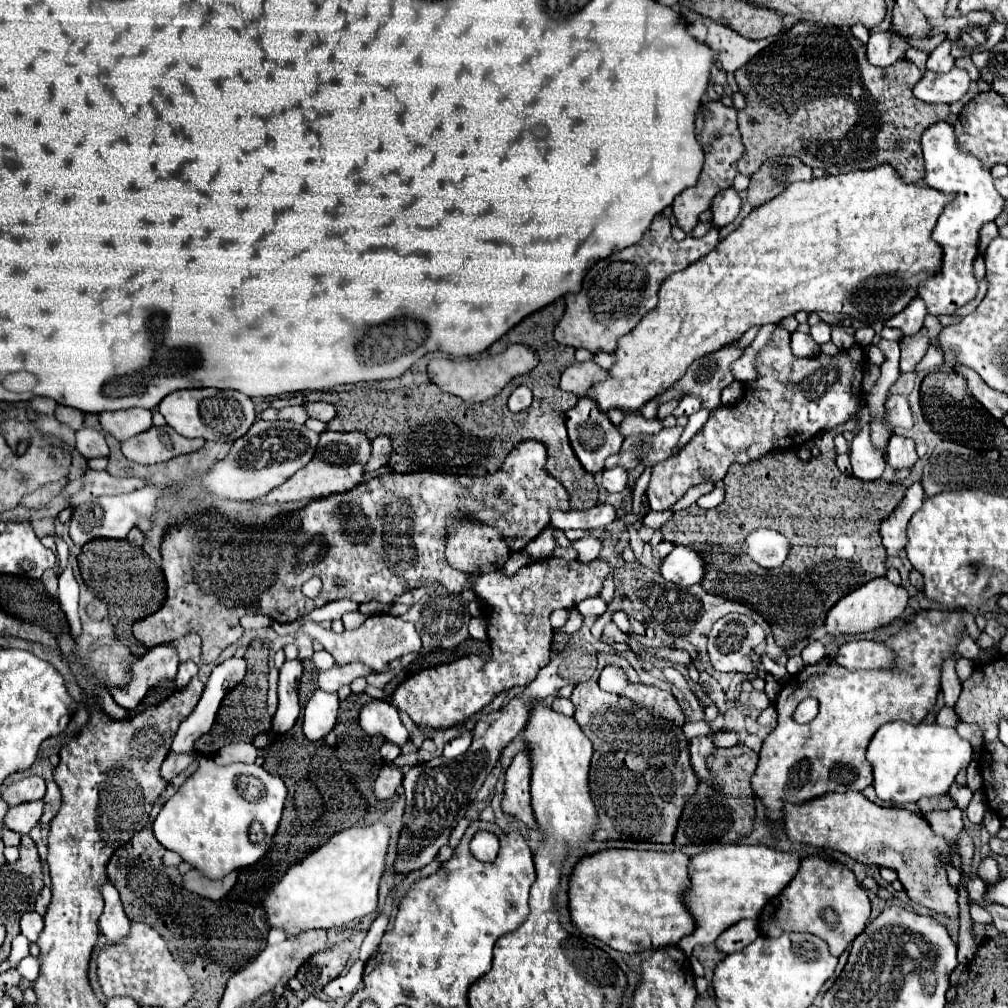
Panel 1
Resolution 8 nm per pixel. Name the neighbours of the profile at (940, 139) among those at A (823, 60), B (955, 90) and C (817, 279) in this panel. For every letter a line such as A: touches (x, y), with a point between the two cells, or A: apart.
A: touches (921, 146)
B: apart
C: touches (934, 228)

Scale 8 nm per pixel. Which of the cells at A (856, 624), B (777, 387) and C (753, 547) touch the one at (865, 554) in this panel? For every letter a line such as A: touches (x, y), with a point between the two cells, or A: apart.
A: touches (850, 592)
B: touches (756, 458)
C: touches (754, 561)

